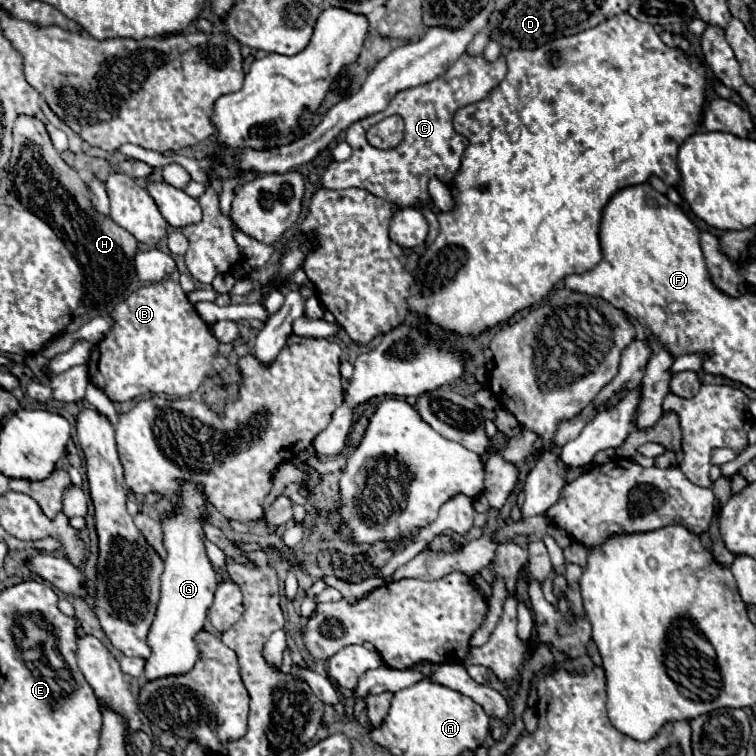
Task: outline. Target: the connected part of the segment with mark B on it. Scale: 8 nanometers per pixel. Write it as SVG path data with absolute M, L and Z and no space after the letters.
M168 279L168 281L140 287L126 301L118 303L110 313L110 317L116 323L110 329L110 333L100 343L94 345L92 359L88 363L88 375L90 375L90 381L96 387L100 387L114 403L132 401L138 395L148 395L148 393L188 397L200 387L206 375L220 373L228 365L224 357L218 357L218 339L212 335L208 325L196 313L194 305L188 301L178 281Z

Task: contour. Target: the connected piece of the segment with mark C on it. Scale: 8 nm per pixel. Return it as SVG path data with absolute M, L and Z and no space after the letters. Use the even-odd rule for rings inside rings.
M462 55L454 65L448 67L444 75L436 77L434 81L396 93L384 111L364 117L348 127L346 143L352 147L352 155L342 163L336 161L330 163L330 167L322 175L322 187L326 189L360 187L400 207L430 203L428 195L430 177L438 177L442 183L448 185L456 175L456 171L460 169L460 157L468 145L468 139L456 133L452 127L454 113L464 105L488 97L488 93L504 77L506 77L504 57L498 57L494 63L488 63L482 55L480 57ZM390 115L400 115L404 119L404 139L398 147L376 149L366 141L366 131L370 125Z

